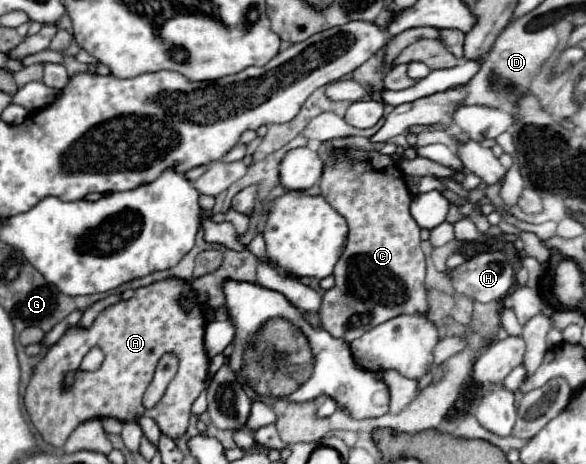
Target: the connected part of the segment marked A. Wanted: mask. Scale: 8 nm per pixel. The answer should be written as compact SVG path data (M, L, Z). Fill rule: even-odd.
M167 278L137 288L129 300L121 300L99 312L91 328L81 330L73 326L57 344L49 348L47 356L39 362L25 394L25 408L29 418L47 444L61 448L69 434L85 420L107 416L135 420L141 412L153 418L161 432L169 438L177 438L187 432L191 404L205 390L207 380L211 378L209 356L203 346L205 318L199 308L185 312L179 306L181 296L185 296L189 290L191 286L177 278ZM93 346L103 350L103 366L97 372L83 372L79 370L79 364ZM165 352L177 354L179 372L167 386L163 402L149 410L141 404L143 388L151 384L155 364ZM69 370L79 370L79 376L73 388L63 390L61 382Z

